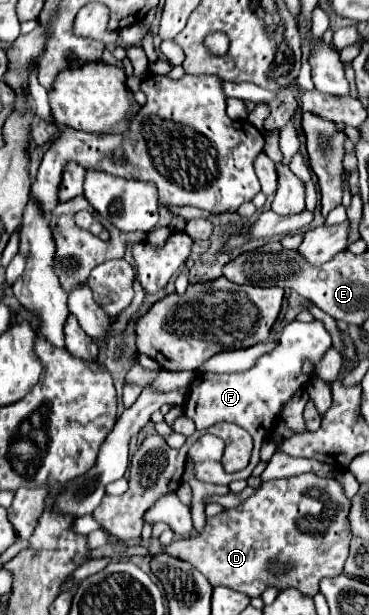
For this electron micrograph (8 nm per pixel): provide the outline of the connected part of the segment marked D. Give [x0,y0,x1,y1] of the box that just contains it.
[161,473,351,597]

